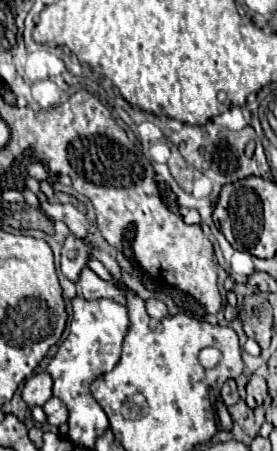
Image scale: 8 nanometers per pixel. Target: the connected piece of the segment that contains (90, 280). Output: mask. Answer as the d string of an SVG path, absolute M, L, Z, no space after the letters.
M84 268L84 272L80 274L80 280L78 280L76 286L82 290L82 296L84 296L86 300L110 298L110 300L114 300L114 302L126 306L126 294L124 294L118 286L100 280L90 268Z

